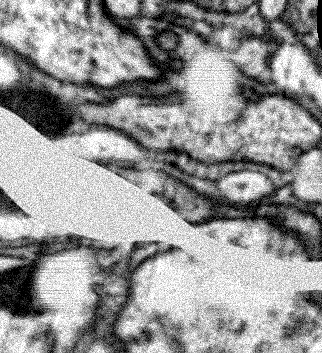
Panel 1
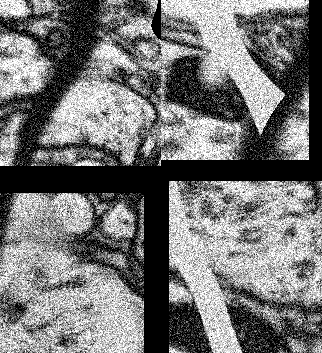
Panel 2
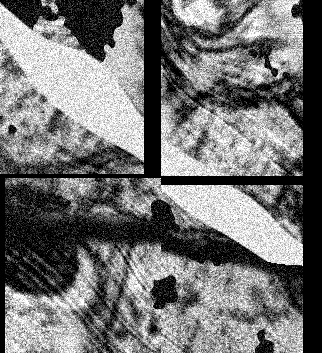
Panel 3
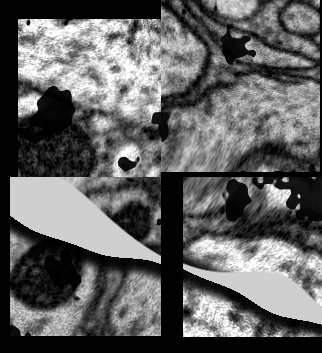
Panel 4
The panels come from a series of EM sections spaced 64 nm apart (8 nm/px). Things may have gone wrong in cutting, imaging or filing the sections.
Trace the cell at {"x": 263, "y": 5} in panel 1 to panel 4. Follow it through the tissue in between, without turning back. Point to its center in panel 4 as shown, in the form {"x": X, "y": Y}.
{"x": 302, "y": 19}

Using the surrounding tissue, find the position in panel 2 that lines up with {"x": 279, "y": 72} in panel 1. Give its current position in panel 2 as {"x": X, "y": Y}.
{"x": 95, "y": 60}

